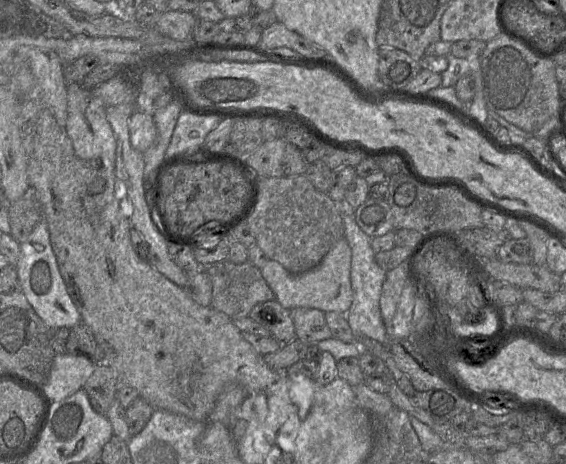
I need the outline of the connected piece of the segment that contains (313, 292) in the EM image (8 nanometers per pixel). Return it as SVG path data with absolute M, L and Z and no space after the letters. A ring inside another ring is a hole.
M345 237L339 239L314 268L294 274L275 260L268 260L261 268L262 275L275 294L275 299L287 309L316 308L323 312L346 314L353 301L350 281L351 248Z

